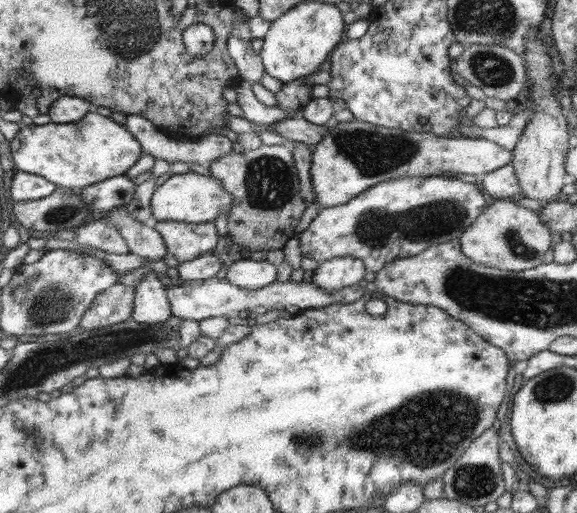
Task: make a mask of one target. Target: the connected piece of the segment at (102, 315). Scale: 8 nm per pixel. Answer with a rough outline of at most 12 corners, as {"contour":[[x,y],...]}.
{"contour":[[136,288],[102,290],[79,325],[88,332],[131,318]]}

